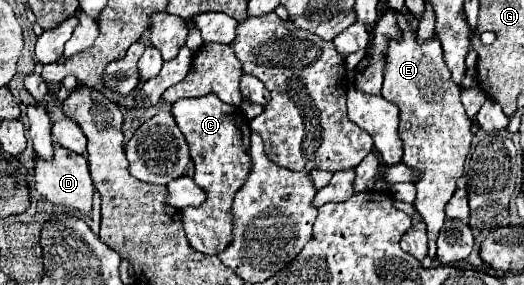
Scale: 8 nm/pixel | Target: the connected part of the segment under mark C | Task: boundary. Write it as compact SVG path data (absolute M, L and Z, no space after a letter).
M217 95L181 99L171 107L171 113L191 147L191 159L195 165L193 179L199 187L207 191L207 201L201 207L187 207L181 211L185 233L191 247L201 253L215 255L223 251L231 241L231 201L235 191L247 179L247 171L251 169L249 119L241 117L243 111L239 107L219 101Z

